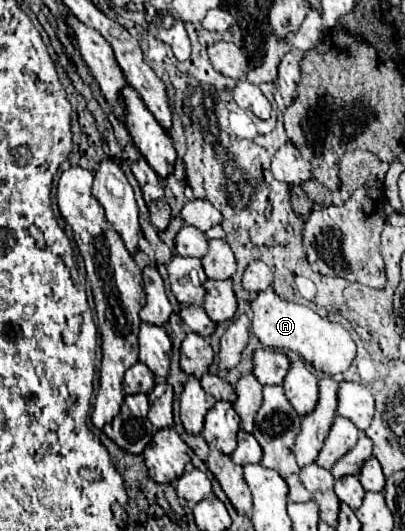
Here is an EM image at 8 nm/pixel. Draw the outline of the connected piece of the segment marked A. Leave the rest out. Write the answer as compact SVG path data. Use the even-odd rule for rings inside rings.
M274 290L260 292L252 300L250 306L252 306L252 314L254 314L252 332L264 346L290 348L296 354L300 354L306 362L310 362L316 370L330 374L330 376L346 372L350 368L350 364L356 356L356 344L354 344L350 332L342 324L322 318L312 308L306 308L306 306L300 306L294 302L286 302L280 296L276 296Z

